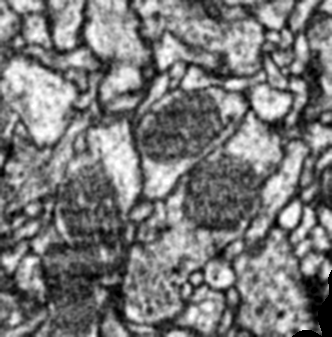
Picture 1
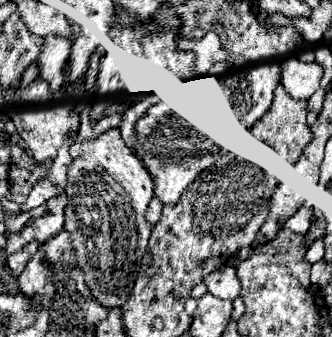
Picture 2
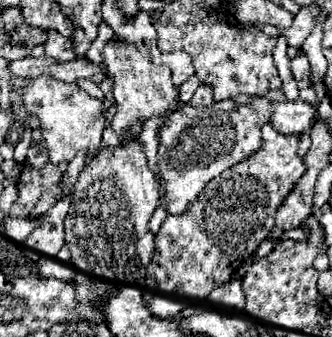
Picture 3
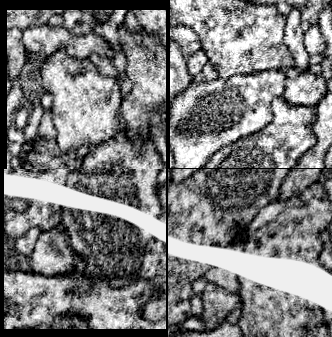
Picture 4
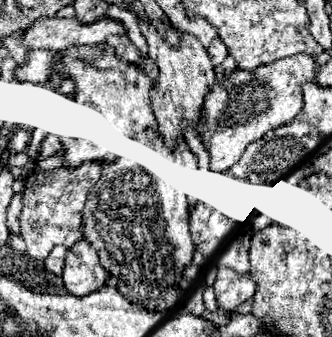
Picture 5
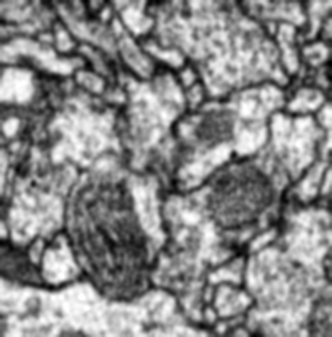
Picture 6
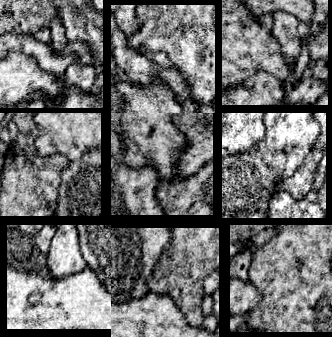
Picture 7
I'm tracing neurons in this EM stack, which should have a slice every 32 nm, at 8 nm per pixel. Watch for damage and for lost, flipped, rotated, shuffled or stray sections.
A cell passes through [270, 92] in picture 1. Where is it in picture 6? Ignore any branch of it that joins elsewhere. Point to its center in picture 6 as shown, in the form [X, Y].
[309, 99]

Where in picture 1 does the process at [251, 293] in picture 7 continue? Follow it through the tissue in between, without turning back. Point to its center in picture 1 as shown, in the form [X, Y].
[203, 313]

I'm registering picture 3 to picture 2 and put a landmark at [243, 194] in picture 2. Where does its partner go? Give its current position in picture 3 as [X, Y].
[248, 205]

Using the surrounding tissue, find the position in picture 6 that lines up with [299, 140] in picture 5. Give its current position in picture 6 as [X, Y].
[263, 173]

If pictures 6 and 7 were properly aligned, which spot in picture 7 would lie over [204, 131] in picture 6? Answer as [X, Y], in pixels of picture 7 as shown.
[197, 122]

